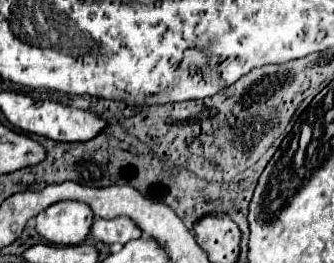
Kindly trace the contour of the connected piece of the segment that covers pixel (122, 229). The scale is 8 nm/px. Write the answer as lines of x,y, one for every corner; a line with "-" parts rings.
121,216
121,218
111,218
111,220
95,218
93,228
91,228
91,234
97,236
105,244
113,244
113,242
127,244
129,240
141,238
143,232
139,230
139,226
133,220

